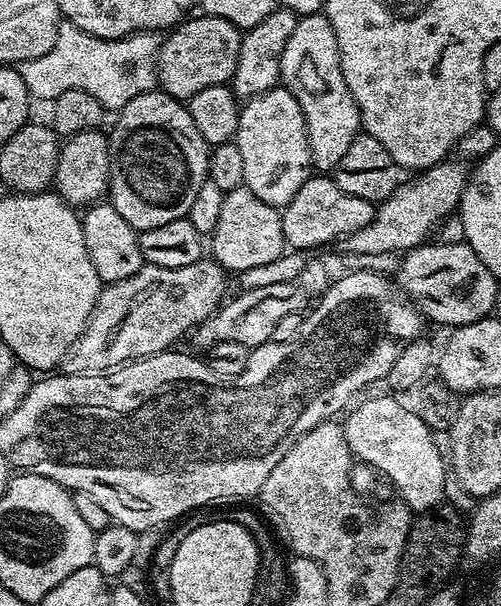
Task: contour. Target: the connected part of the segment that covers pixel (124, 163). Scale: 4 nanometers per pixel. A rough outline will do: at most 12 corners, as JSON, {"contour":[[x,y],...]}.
{"contour":[[154,89],[116,112],[108,202],[138,233],[186,218],[211,150]]}

